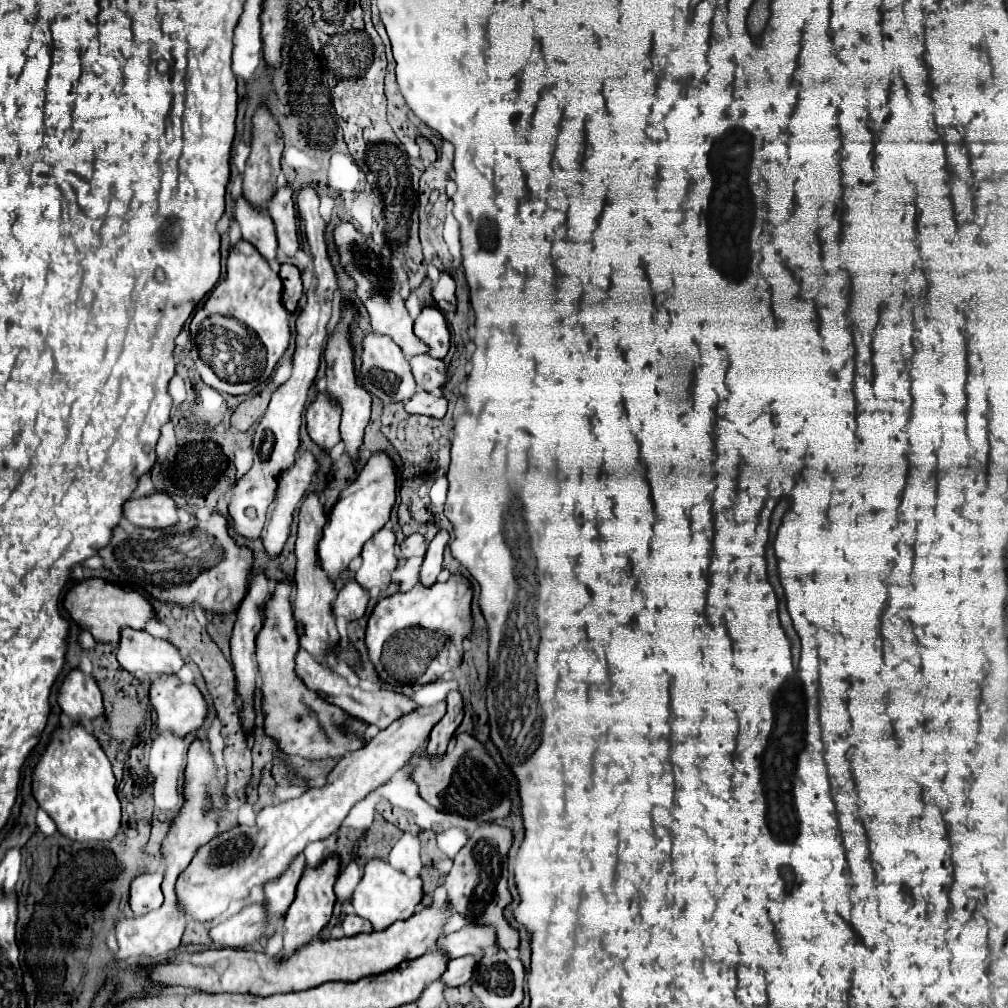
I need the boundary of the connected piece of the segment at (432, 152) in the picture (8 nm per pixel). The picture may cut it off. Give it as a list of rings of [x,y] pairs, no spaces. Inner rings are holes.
[[[418,137],[416,143],[420,145],[420,157],[422,157],[422,159],[436,161],[436,147],[434,147],[426,137]]]

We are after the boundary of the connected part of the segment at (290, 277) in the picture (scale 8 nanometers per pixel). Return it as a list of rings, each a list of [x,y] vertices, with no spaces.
[[[284,263],[280,265],[280,279],[282,279],[282,303],[292,313],[302,297],[302,279],[298,267]]]

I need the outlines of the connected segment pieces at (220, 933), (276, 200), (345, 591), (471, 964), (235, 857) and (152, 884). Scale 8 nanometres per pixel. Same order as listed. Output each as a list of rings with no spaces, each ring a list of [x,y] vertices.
[[[260,901],[212,927],[210,937],[214,947],[242,949],[260,939],[266,933],[266,927],[268,927],[268,913],[264,901]]]
[[[292,185],[278,187],[274,197],[266,203],[266,209],[276,225],[278,247],[288,257],[294,257],[296,251],[300,249],[298,225],[296,225],[296,207],[294,207],[294,187]]]
[[[350,581],[340,589],[334,601],[334,615],[342,615],[348,621],[360,619],[366,611],[368,599],[370,599],[370,593],[364,587],[360,587],[360,583]]]
[[[474,955],[452,959],[452,963],[448,963],[448,971],[442,975],[442,981],[446,985],[452,985],[452,987],[458,987],[458,985],[468,983],[470,977],[474,975],[474,969],[476,969],[478,961],[480,959],[474,957]]]
[[[440,701],[434,707],[416,707],[414,711],[390,723],[386,729],[378,731],[378,735],[374,735],[366,747],[342,757],[326,777],[324,785],[312,787],[292,801],[264,807],[256,815],[254,827],[238,825],[200,847],[192,863],[180,873],[176,881],[176,893],[186,917],[194,921],[216,923],[228,905],[246,897],[254,885],[262,885],[282,875],[288,863],[300,851],[304,851],[310,841],[330,837],[358,801],[384,785],[398,769],[402,769],[408,759],[426,743],[432,727],[444,717],[444,713],[446,701]]]
[[[146,873],[132,881],[130,885],[130,909],[134,915],[144,915],[162,905],[162,873]]]

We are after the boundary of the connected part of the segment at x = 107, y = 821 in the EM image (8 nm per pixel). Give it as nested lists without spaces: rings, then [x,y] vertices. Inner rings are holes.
[[[74,723],[68,729],[56,727],[50,733],[50,741],[32,771],[32,795],[36,797],[38,805],[52,817],[58,831],[62,835],[68,835],[70,839],[108,841],[116,833],[120,833],[120,801],[116,797],[116,779],[114,779],[110,761],[102,751],[100,743],[96,741],[96,737],[88,733],[82,723]]]

